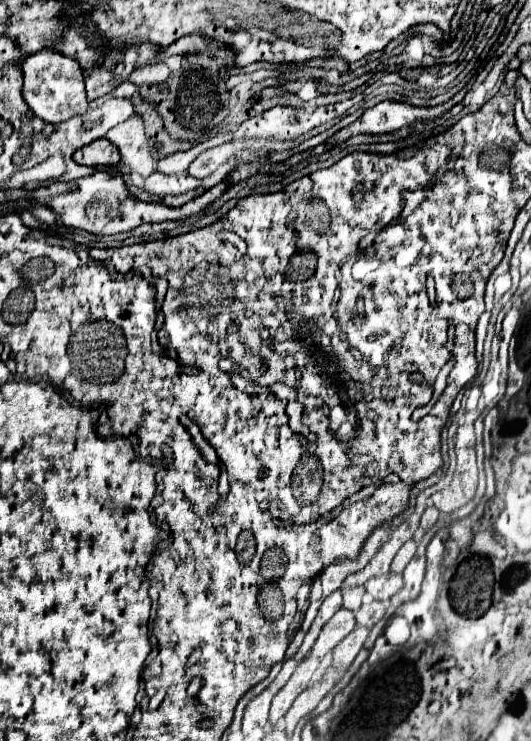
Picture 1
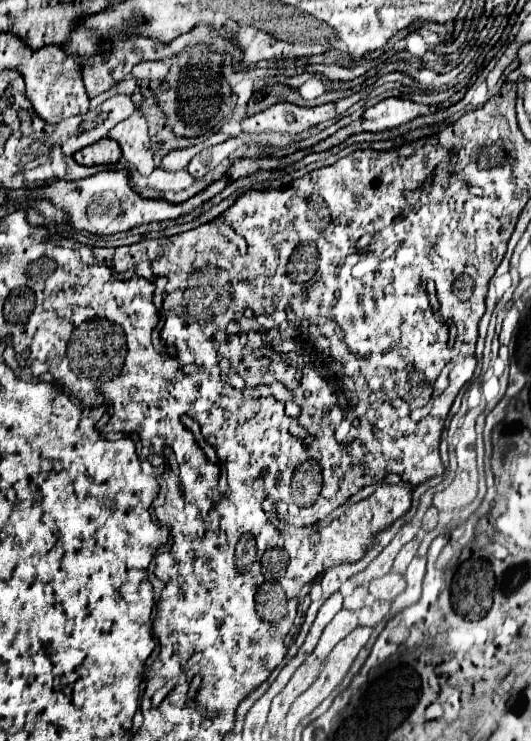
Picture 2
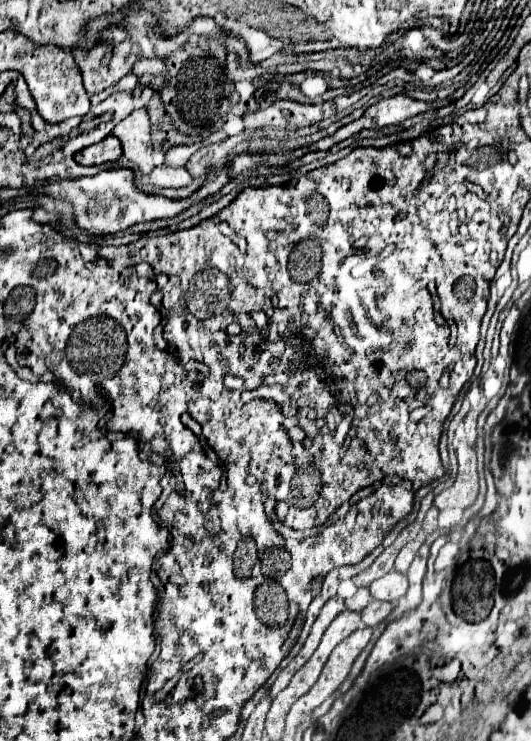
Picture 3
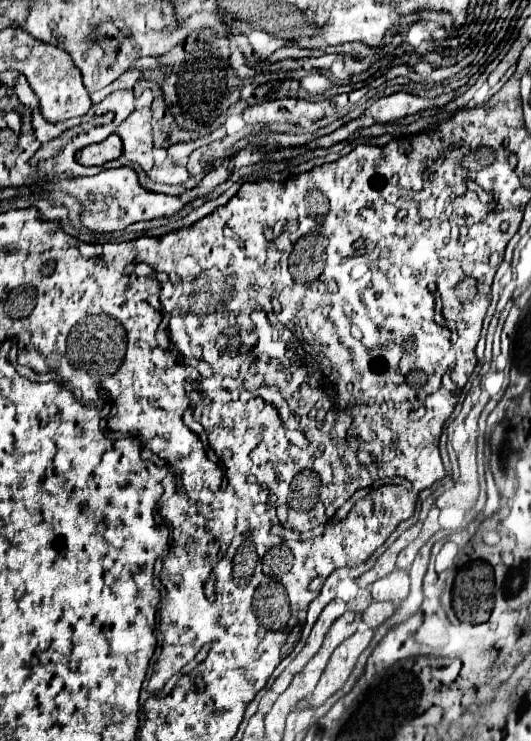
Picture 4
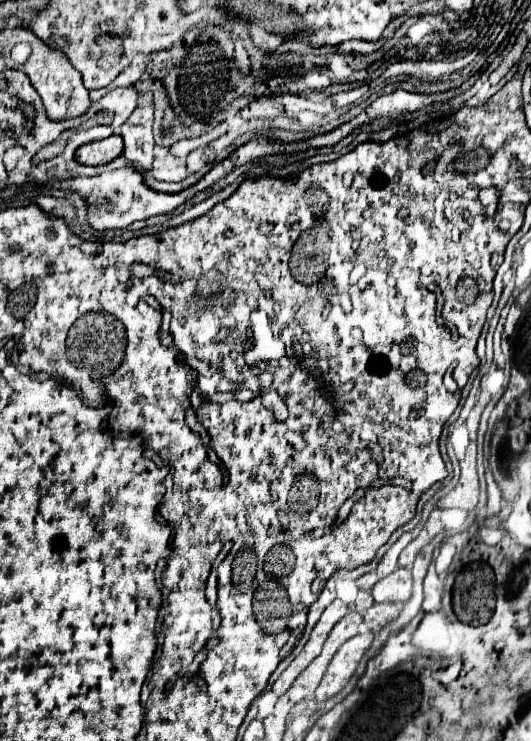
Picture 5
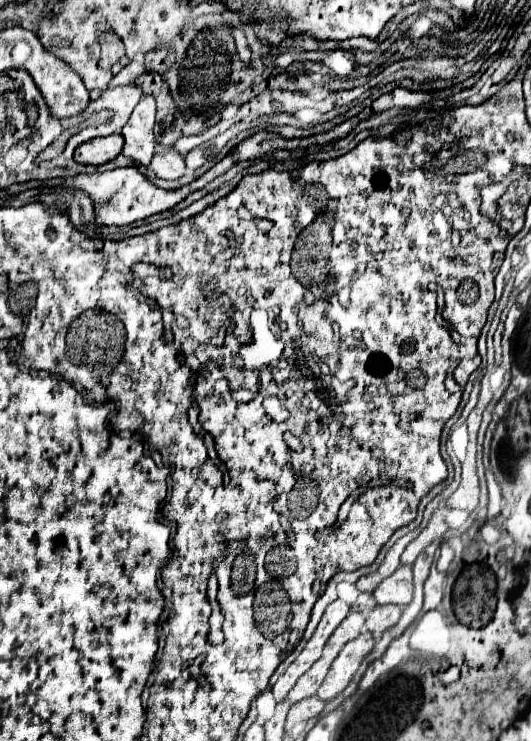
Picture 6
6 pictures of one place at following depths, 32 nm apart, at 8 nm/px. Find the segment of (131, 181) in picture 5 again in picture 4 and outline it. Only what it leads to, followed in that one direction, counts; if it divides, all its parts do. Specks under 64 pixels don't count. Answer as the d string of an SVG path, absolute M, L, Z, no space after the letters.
M116 168L116 170L104 170L92 178L72 178L72 180L60 180L60 182L52 182L48 186L48 192L64 192L72 198L78 200L78 204L82 206L80 212L80 220L82 226L86 226L92 232L116 232L116 230L124 230L126 226L140 222L140 220L152 220L152 218L162 218L162 216L174 216L176 212L180 212L184 206L188 206L190 202L194 202L200 196L206 196L210 192L214 192L222 182L226 182L228 176L228 168L214 168L212 172L208 172L204 176L204 180L190 192L186 192L184 196L172 198L172 196L164 196L164 194L154 194L148 192L144 188L140 188L138 184L138 176L132 168Z

